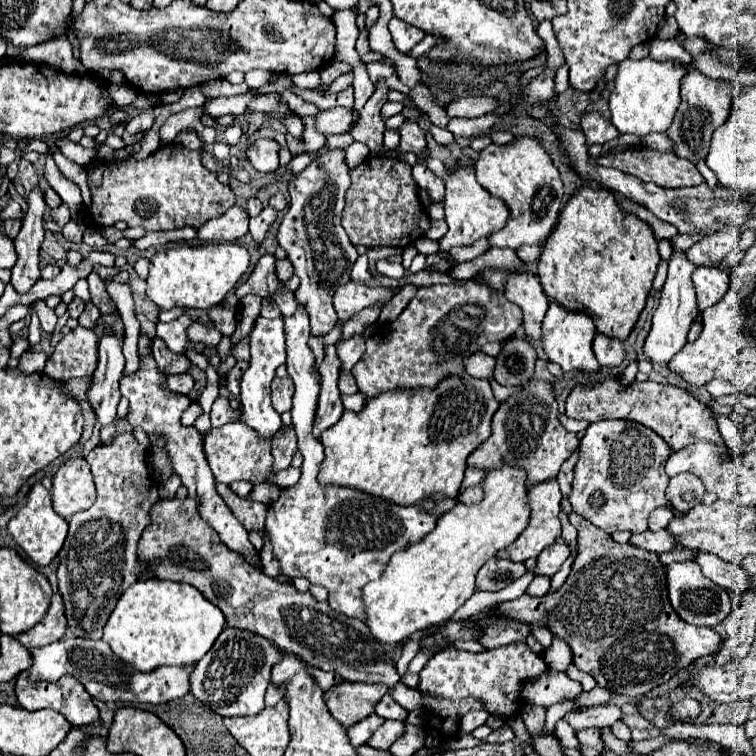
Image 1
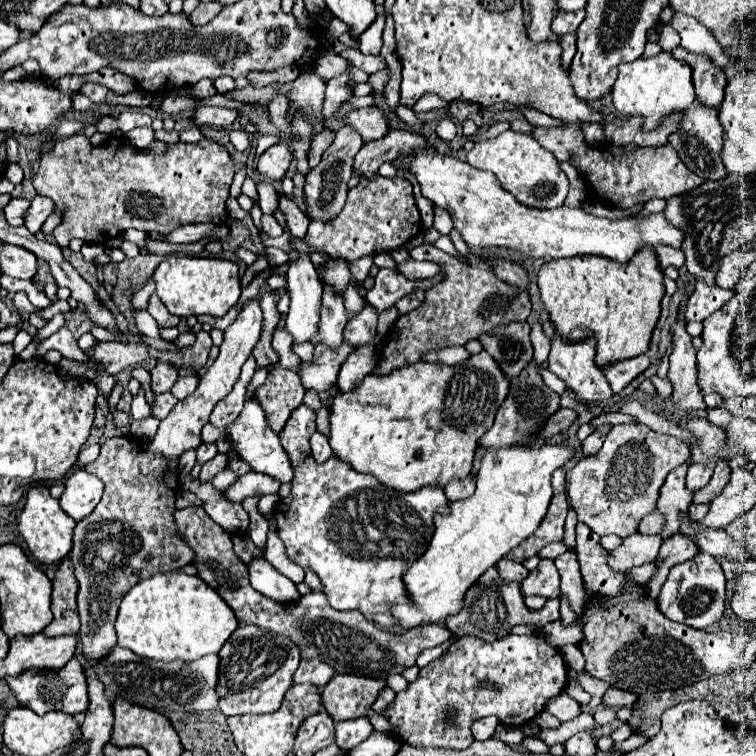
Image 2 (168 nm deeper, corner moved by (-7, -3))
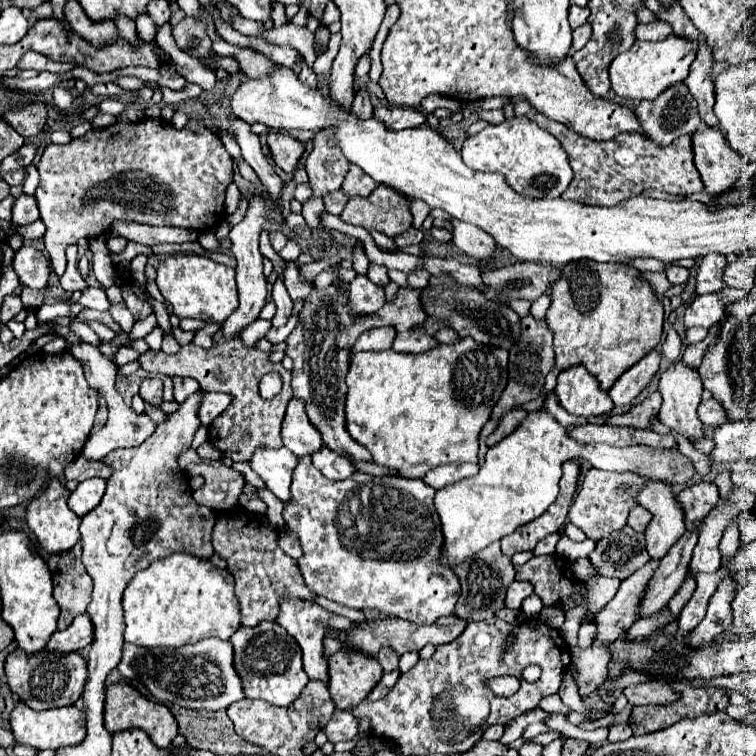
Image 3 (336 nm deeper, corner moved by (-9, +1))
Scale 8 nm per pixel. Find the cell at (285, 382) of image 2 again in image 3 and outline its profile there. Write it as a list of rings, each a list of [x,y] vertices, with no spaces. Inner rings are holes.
[[[241,338],[225,340],[209,350],[197,344],[185,344],[177,354],[165,354],[163,350],[147,350],[137,358],[141,368],[149,374],[167,374],[167,376],[191,376],[201,384],[201,390],[215,390],[233,394],[235,402],[225,410],[209,428],[209,442],[221,450],[223,456],[229,456],[233,462],[251,460],[251,454],[257,446],[273,446],[281,448],[281,422],[285,418],[285,410],[289,400],[293,398],[291,390],[291,372],[283,368],[281,362],[269,362],[265,352],[259,350],[243,350]],[[279,372],[283,376],[283,390],[271,400],[263,400],[259,396],[259,382],[265,374]]]

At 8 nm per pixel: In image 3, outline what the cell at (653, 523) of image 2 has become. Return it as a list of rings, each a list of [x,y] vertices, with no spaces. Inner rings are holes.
[[[635,506],[635,508],[631,508],[631,514],[629,514],[627,524],[629,524],[633,530],[645,532],[645,528],[647,528],[649,522],[651,522],[651,514],[649,514],[643,506]]]

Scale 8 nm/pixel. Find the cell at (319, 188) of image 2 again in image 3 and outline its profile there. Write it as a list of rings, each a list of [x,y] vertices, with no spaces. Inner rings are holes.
[[[357,92],[355,100],[353,100],[353,106],[351,106],[351,112],[353,112],[359,120],[373,116],[373,104],[371,104],[371,98],[369,98],[367,92]]]

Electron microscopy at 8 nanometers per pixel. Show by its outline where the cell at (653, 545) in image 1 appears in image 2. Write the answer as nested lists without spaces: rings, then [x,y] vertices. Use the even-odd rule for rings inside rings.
[[[631,534],[629,538],[623,538],[619,548],[609,552],[609,568],[629,572],[633,566],[643,566],[647,562],[653,562],[657,558],[659,546],[661,546],[659,536]]]

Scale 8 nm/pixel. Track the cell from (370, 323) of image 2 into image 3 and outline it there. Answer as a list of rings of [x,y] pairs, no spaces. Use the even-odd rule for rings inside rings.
[[[357,276],[349,284],[349,306],[353,316],[375,314],[377,310],[383,308],[383,304],[385,304],[383,288],[369,282],[367,276]]]

